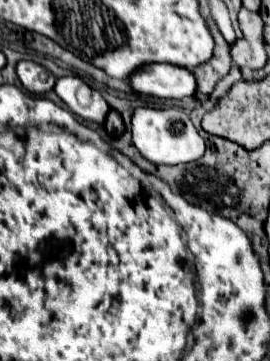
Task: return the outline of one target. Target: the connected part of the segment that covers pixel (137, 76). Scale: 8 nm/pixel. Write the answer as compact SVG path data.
M170 63L142 65L128 77L128 83L132 91L160 99L184 99L196 93L196 79L192 71Z

